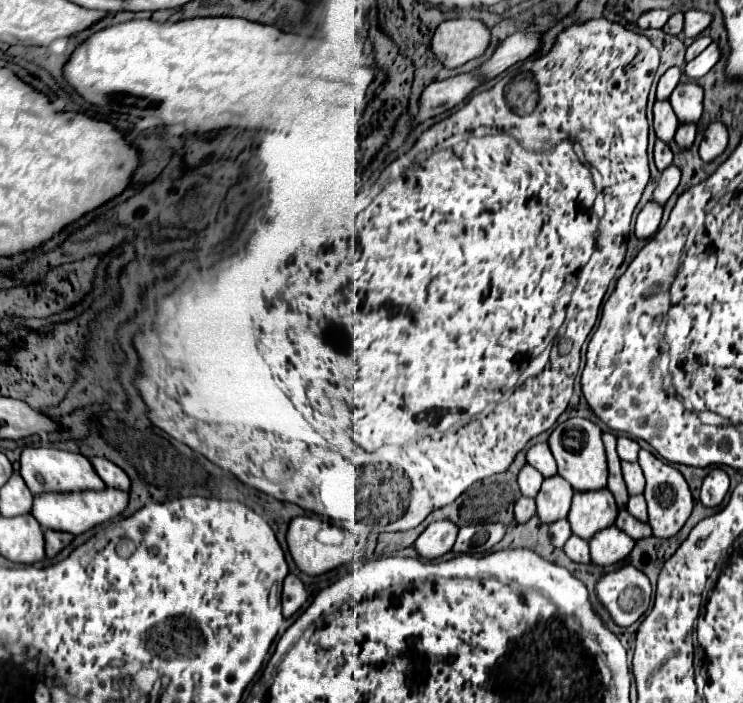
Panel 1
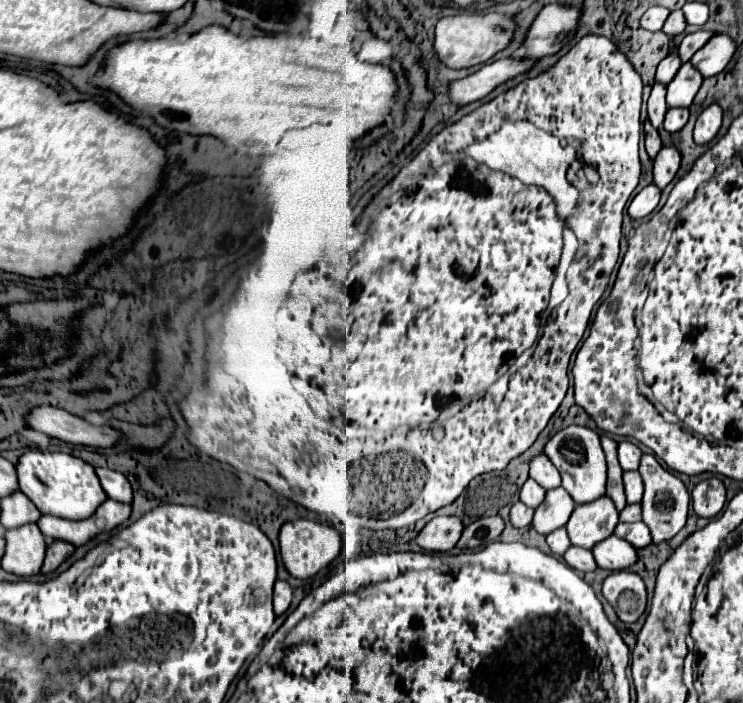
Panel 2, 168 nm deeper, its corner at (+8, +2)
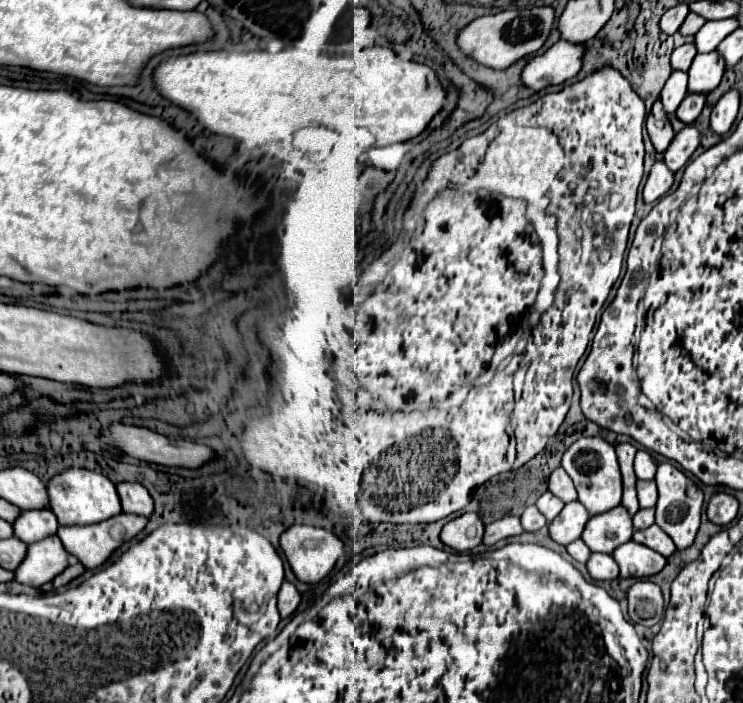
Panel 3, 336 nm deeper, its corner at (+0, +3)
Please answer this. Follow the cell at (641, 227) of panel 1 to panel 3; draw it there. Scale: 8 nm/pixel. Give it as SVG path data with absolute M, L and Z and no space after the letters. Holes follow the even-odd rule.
M662 161L654 163L654 167L648 175L648 181L644 185L644 203L658 201L662 195L666 195L670 191L672 183L674 183L674 173L668 171L668 167Z

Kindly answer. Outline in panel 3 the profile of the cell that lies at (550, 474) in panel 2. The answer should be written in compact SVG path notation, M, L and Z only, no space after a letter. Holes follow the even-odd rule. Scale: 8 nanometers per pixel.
M556 467L550 477L548 477L548 489L560 497L564 503L570 503L576 499L576 489L574 489L574 483L572 479L568 477L568 473L562 469L562 467Z

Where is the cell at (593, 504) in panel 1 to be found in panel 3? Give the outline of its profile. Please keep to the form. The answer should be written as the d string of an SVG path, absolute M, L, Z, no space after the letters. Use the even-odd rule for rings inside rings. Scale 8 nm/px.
M618 505L612 511L592 515L582 531L582 541L590 551L612 553L618 545L632 539L632 531L632 517L622 505Z

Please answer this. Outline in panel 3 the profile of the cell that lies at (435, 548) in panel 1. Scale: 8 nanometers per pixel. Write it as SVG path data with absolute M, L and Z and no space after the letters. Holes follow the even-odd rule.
M464 513L448 521L440 531L440 541L454 551L468 551L480 545L484 523L476 513Z

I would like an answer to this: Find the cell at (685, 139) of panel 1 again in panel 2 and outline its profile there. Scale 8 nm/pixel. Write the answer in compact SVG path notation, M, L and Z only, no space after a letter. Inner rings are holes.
M670 108L670 110L666 112L664 128L674 134L674 132L678 132L686 122L688 122L688 108Z

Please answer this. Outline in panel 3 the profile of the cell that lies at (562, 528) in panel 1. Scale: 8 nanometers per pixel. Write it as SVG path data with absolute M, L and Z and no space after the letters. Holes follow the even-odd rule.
M576 539L576 541L568 543L568 545L566 545L566 551L568 551L568 555L570 555L572 559L576 559L576 561L580 561L580 563L586 563L586 561L588 561L588 555L590 555L590 549L584 545L582 539Z

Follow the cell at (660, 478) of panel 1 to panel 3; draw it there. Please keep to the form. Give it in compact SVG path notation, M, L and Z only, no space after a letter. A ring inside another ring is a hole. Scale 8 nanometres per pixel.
M660 463L658 465L656 483L658 483L656 525L674 541L674 545L678 549L686 549L686 547L692 545L696 531L700 527L700 509L702 509L702 503L704 503L704 493L690 477L686 477L672 463Z

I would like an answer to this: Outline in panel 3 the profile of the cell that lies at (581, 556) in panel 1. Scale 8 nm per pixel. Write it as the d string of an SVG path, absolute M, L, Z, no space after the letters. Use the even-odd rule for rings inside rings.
M590 553L590 559L588 559L586 567L588 567L588 573L590 573L592 579L606 581L606 579L616 579L618 577L616 561L606 553Z

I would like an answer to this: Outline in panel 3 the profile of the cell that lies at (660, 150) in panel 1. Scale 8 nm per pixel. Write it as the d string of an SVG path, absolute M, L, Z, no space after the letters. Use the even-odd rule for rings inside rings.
M656 101L652 105L652 111L650 111L648 121L646 121L646 129L650 133L650 139L652 139L654 149L658 153L664 153L666 147L670 145L672 137L674 137L674 131L672 131L672 125L670 125L668 117L662 111L662 103L660 101Z

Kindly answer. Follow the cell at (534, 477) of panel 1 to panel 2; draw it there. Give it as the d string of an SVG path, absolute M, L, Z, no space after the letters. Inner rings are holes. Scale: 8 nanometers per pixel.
M530 478L526 480L526 484L520 490L520 500L530 508L538 508L544 502L544 496L546 496L546 490L540 488L536 482L532 482Z

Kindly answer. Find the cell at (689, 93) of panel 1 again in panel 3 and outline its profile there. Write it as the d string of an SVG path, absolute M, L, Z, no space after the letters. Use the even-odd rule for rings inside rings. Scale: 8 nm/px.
M716 51L706 55L696 55L688 69L688 93L706 95L716 89L724 75L724 61L716 55Z

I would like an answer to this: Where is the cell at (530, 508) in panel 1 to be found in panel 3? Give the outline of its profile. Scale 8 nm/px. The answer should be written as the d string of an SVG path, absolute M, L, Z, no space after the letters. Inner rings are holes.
M534 505L532 507L526 507L526 511L522 513L520 521L522 521L524 531L538 531L538 529L542 529L548 523L546 517Z

